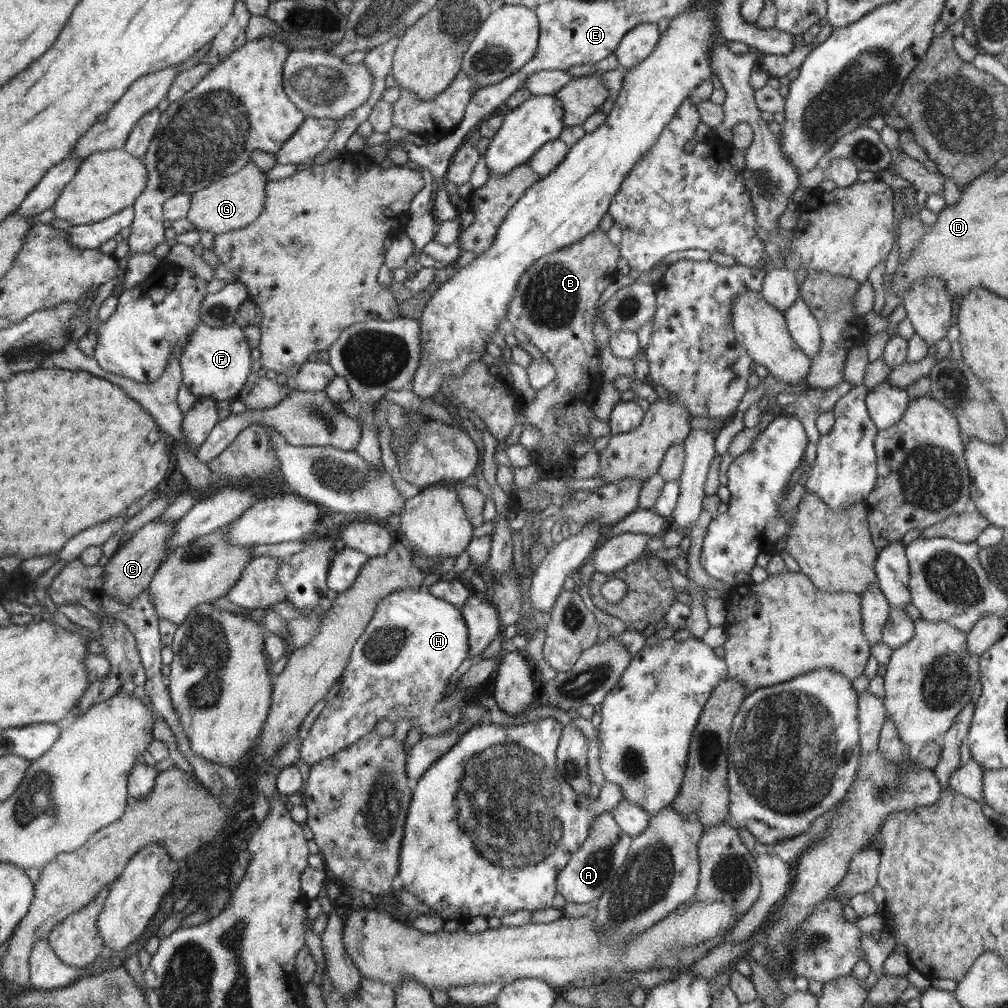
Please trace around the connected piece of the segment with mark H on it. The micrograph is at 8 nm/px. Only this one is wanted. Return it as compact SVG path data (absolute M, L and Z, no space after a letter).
M420 588L417 591L412 589L404 589L401 591L393 592L391 595L385 596L378 604L376 612L372 615L368 626L362 633L362 636L358 637L358 640L354 643L348 664L346 665L345 671L343 672L342 685L336 696L330 701L314 723L312 724L307 737L304 739L302 745L299 746L300 756L306 764L313 765L318 763L338 751L344 748L348 748L351 744L354 744L357 740L360 740L363 736L366 736L369 732L375 730L377 722L380 720L390 720L390 722L396 723L402 719L411 720L411 728L419 728L422 730L422 736L436 736L447 732L449 728L455 728L459 722L463 722L462 709L473 702L475 698L482 695L484 692L490 691L489 684L478 685L469 689L461 689L460 687L454 688L454 692L446 692L448 690L448 684L450 684L450 678L452 674L460 668L460 664L466 660L469 656L469 632L467 624L465 623L464 617L462 616L461 609L455 607L453 604L446 602L445 600L439 599L437 596L430 594L430 591L425 588Z

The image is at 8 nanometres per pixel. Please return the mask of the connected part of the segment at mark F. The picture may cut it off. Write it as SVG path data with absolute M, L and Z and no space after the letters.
M201 322L191 332L189 343L180 356L183 384L190 394L195 397L212 397L216 402L238 399L238 392L255 369L246 340L243 328L235 322L219 328Z

